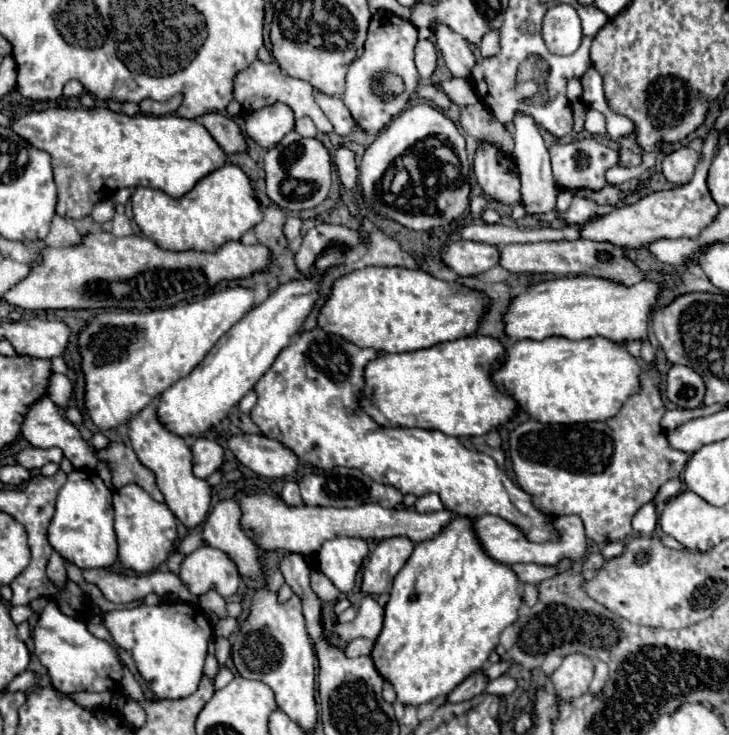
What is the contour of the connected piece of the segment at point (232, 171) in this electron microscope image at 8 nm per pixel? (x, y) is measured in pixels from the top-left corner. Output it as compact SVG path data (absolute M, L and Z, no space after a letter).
M225 164L223 168L211 172L191 192L175 200L161 190L137 188L131 196L131 204L133 218L141 232L155 240L159 248L167 248L171 252L215 252L215 248L221 248L225 242L239 240L263 218L247 174L233 164Z

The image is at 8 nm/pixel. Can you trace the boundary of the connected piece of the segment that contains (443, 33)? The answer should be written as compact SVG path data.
M437 24L433 30L437 34L437 46L439 46L451 74L461 76L461 78L469 78L471 68L475 68L475 64L477 64L475 54L469 48L469 42L463 40L459 34L451 32L447 26Z

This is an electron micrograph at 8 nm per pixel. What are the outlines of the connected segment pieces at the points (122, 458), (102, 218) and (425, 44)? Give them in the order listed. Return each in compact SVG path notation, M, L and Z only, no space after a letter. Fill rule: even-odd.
M111 442L109 446L97 450L95 454L101 462L105 462L109 466L113 488L137 484L143 490L147 490L157 502L163 502L163 494L155 486L153 472L139 462L133 448L127 448L125 444L119 444L119 442Z
M101 200L91 210L91 216L95 222L107 222L113 218L113 214L115 214L115 204L111 200Z
M419 40L415 46L415 64L419 70L419 76L423 80L429 80L435 72L435 64L437 64L437 50L435 44L431 40Z

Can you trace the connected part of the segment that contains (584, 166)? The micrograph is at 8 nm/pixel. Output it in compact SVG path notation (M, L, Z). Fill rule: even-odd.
M593 138L573 140L571 144L555 144L551 148L551 164L553 164L553 176L559 188L603 188L605 182L605 170L617 164L619 154L603 144L599 144Z

